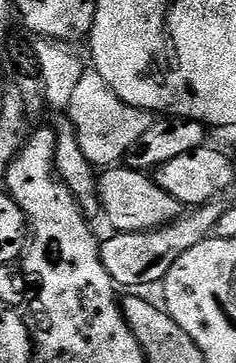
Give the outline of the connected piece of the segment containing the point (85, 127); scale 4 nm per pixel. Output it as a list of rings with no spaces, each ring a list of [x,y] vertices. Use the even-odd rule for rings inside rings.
[[[94,68],[83,71],[66,116],[72,121],[82,154],[86,154],[86,158],[94,166],[119,165],[154,123],[153,113],[147,112],[145,108],[131,108],[110,90],[109,83]]]

